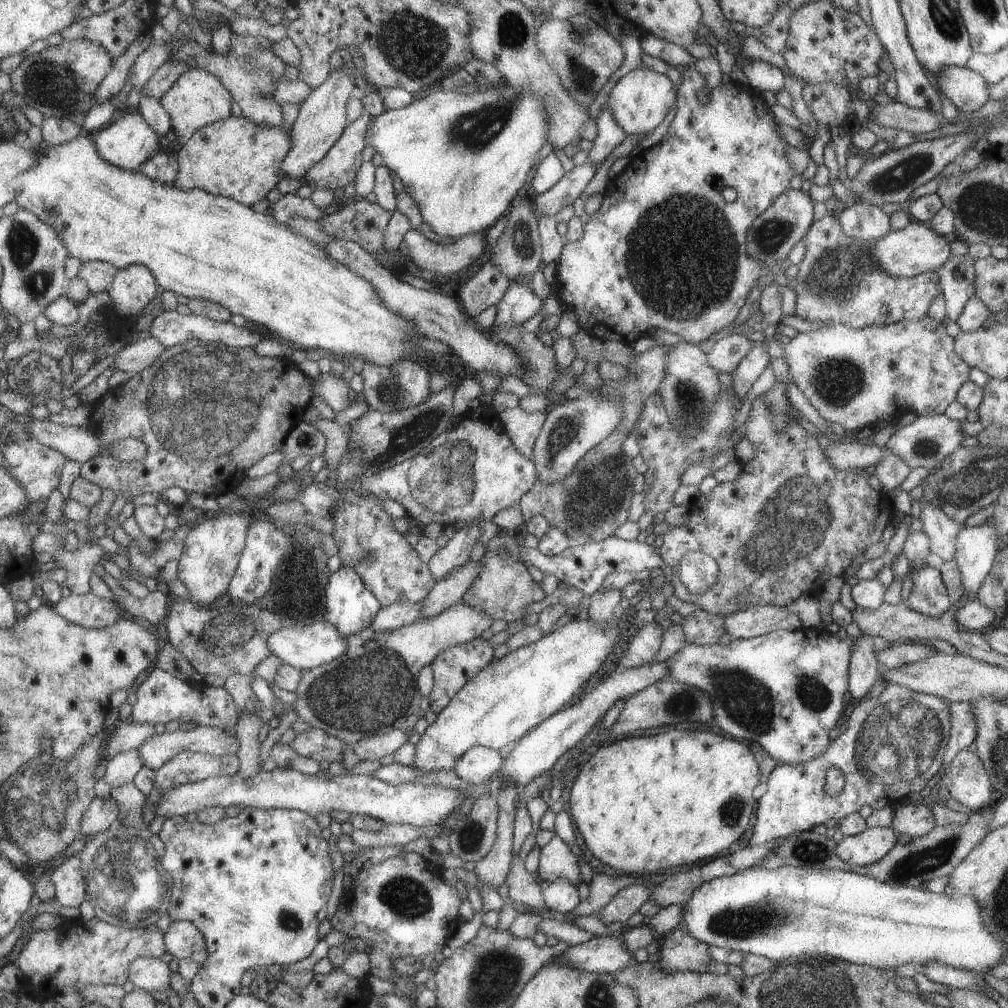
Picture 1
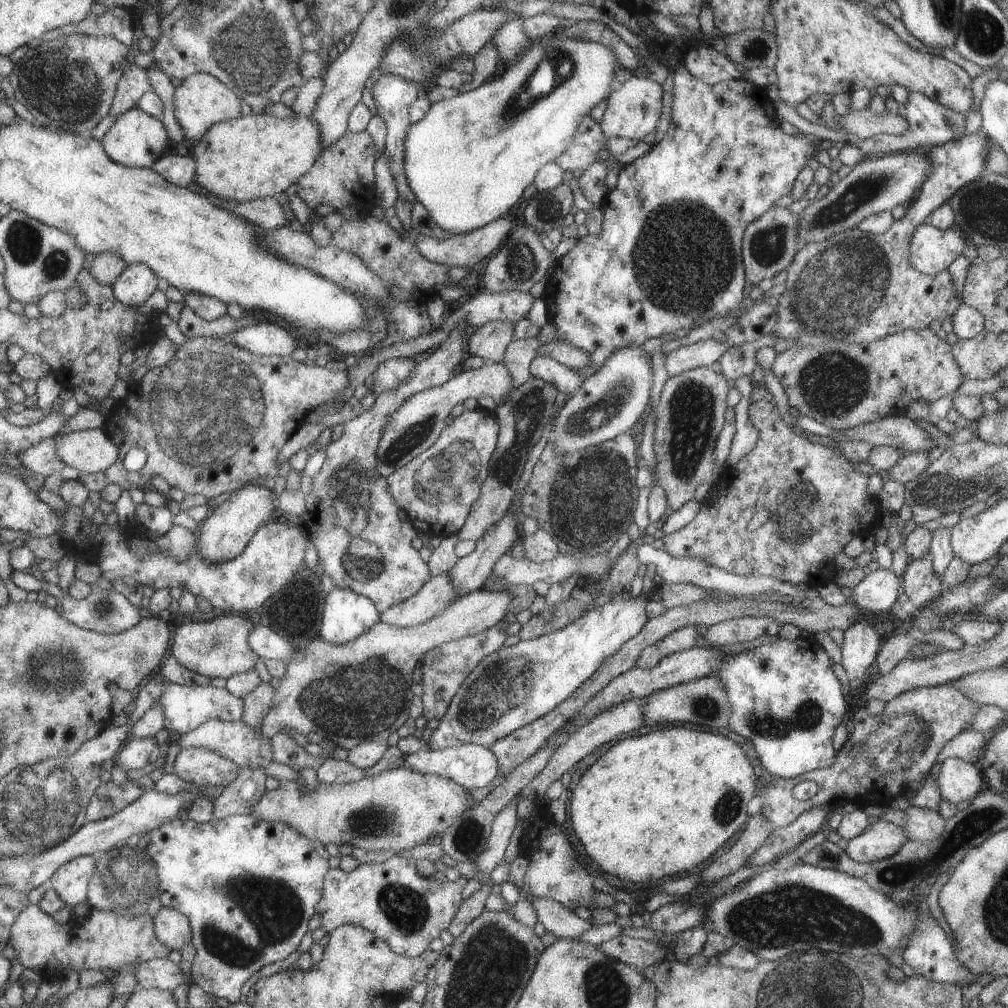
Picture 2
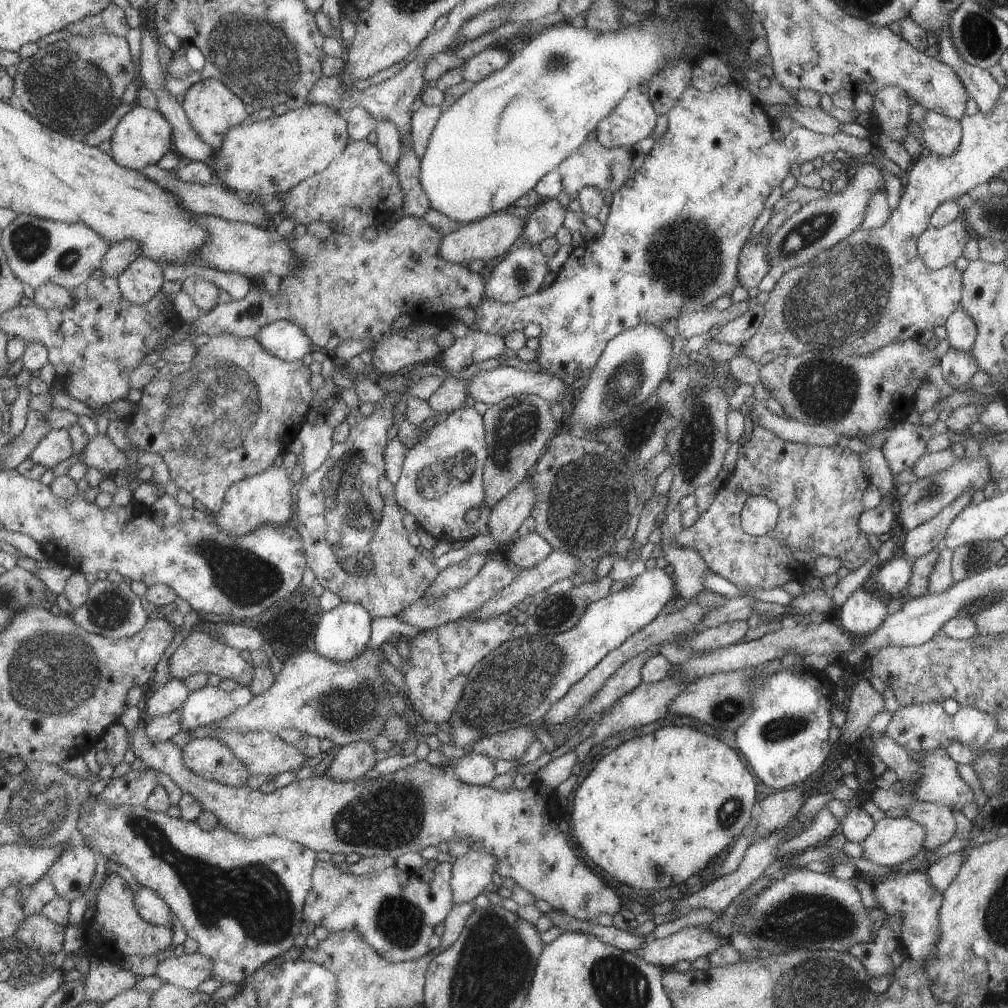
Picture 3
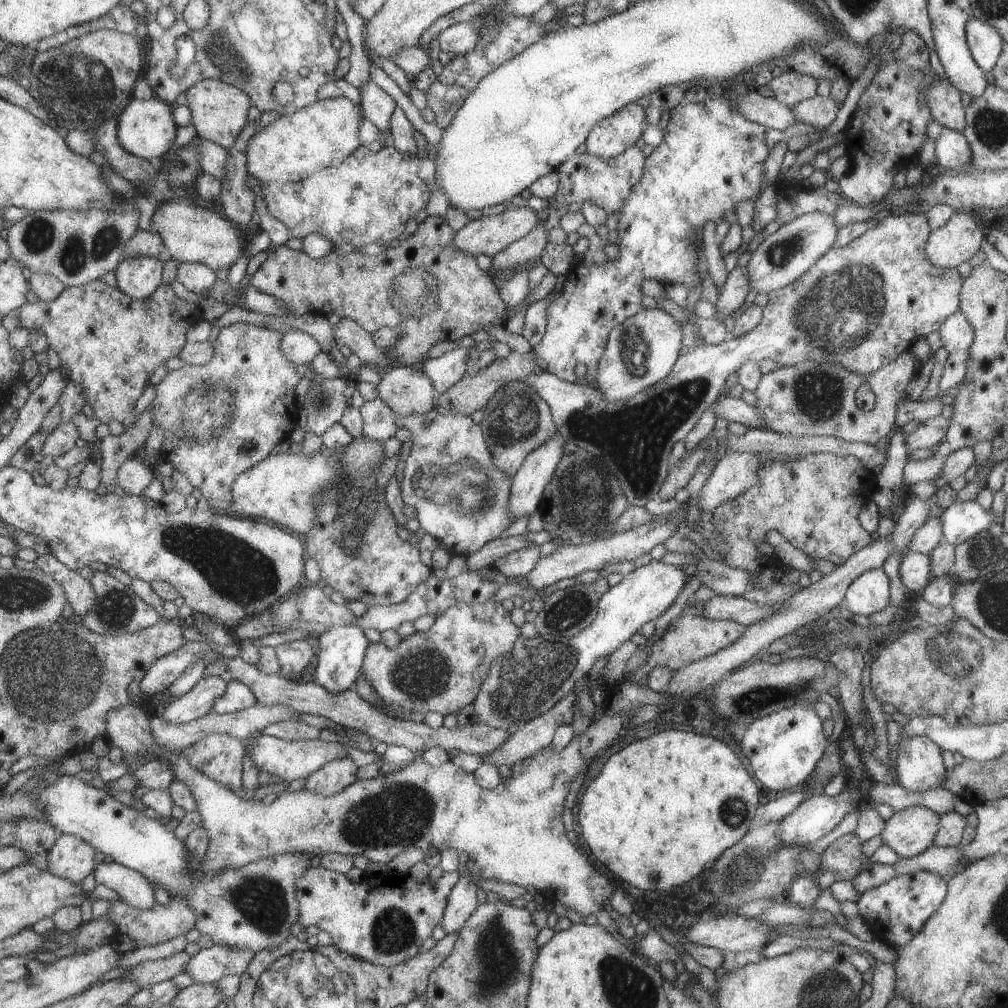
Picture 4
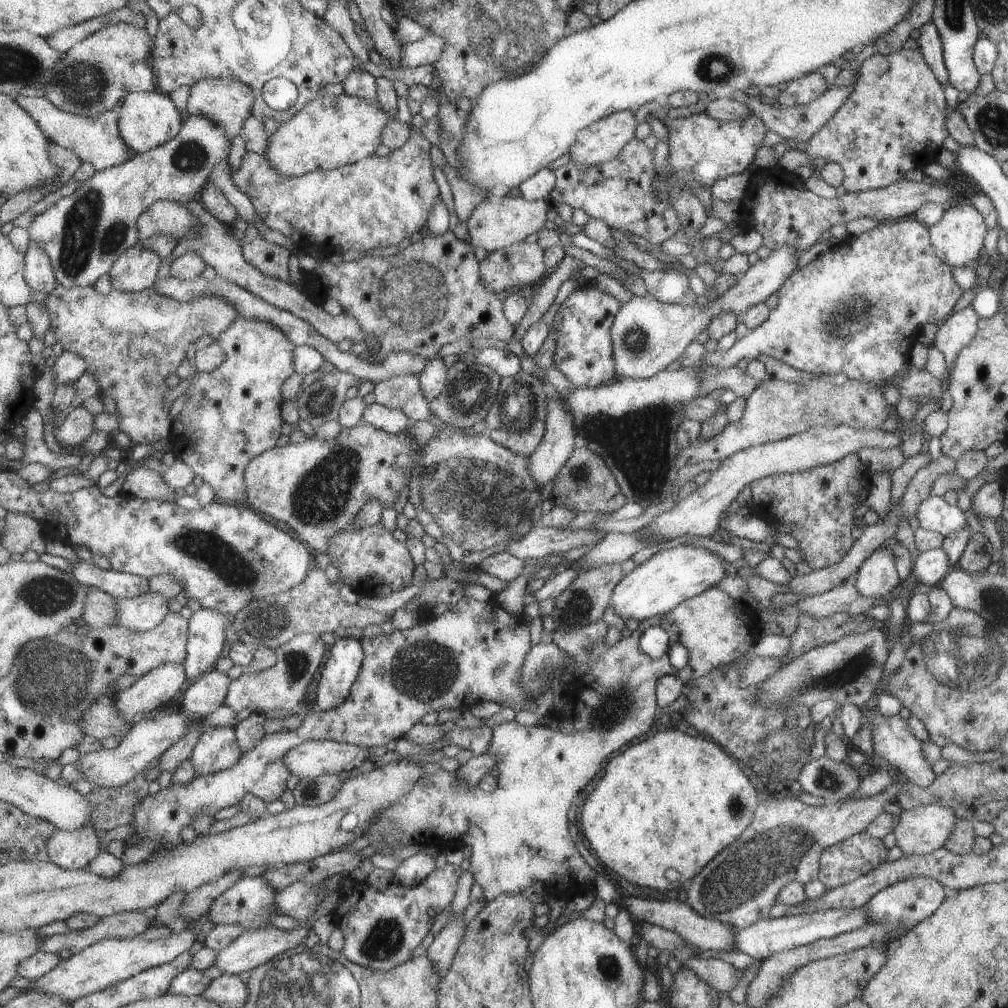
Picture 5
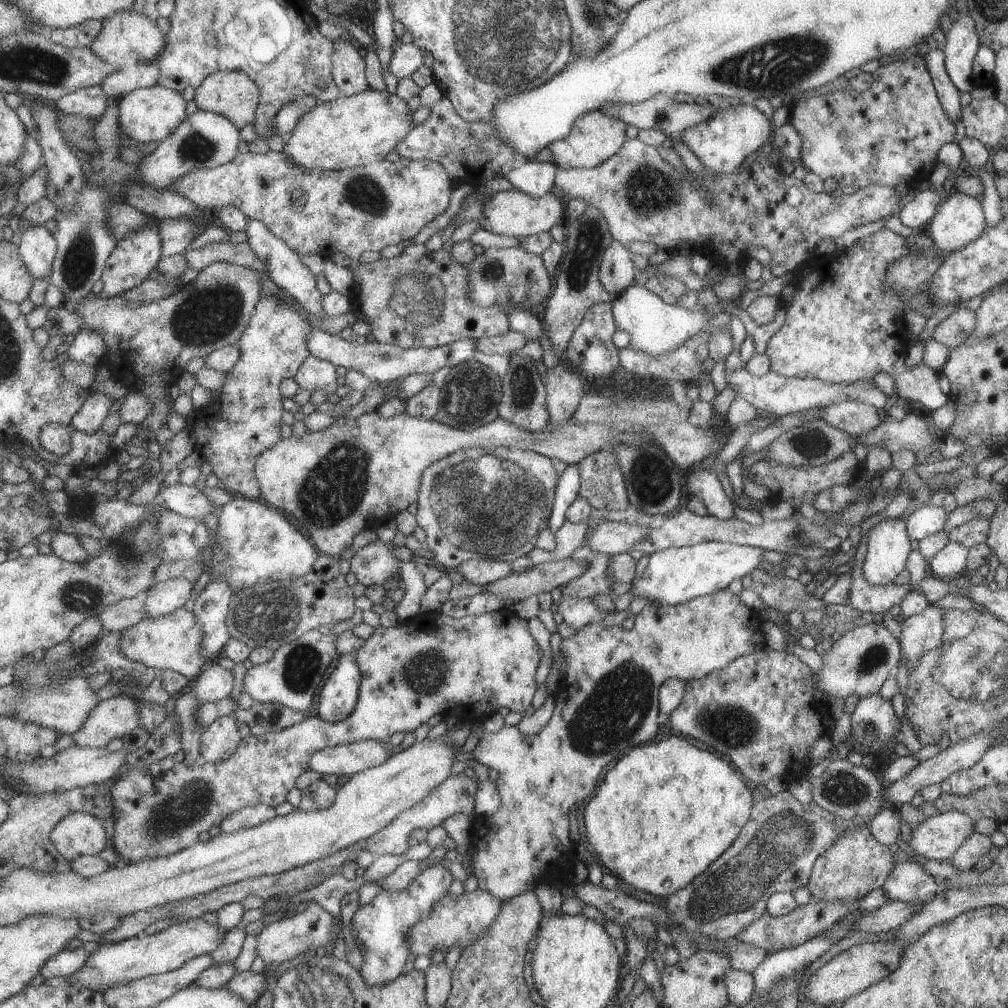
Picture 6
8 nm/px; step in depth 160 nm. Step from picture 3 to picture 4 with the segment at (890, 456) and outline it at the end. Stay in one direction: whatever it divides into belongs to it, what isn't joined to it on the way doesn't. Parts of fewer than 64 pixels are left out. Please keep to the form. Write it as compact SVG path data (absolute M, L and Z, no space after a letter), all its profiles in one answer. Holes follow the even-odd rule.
M937 415L928 418L922 423L918 424L918 428L906 434L906 445L908 454L915 449L933 449L943 439L948 429L948 419L942 415Z

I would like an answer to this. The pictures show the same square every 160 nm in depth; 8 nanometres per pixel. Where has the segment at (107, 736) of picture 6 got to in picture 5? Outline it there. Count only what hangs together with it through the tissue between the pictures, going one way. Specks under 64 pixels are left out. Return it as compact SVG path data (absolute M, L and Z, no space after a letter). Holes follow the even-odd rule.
M165 663L143 675L128 689L117 690L114 706L133 725L145 720L147 714L167 704L186 682L184 666Z

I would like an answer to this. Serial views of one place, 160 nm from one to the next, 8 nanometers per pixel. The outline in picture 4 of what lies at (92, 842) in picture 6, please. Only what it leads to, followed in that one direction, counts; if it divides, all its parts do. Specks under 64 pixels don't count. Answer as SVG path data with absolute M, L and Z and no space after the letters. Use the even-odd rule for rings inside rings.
M61 834L48 856L48 870L74 883L92 880L98 864L96 848L77 835Z

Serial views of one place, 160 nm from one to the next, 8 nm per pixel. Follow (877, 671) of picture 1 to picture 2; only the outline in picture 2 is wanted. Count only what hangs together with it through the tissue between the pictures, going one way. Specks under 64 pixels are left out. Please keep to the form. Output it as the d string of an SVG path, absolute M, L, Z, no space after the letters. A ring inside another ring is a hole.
M853 622L843 631L840 664L845 669L851 689L867 682L866 671L878 656L879 640L875 628L868 622Z

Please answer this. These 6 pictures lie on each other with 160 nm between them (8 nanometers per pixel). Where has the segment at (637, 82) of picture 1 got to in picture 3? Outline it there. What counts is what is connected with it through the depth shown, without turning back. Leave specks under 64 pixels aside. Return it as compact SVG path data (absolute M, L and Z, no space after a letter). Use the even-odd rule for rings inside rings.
M631 89L622 97L621 102L606 118L599 122L596 131L596 140L605 148L633 147L635 143L652 134L655 126L655 108L646 94L637 89Z

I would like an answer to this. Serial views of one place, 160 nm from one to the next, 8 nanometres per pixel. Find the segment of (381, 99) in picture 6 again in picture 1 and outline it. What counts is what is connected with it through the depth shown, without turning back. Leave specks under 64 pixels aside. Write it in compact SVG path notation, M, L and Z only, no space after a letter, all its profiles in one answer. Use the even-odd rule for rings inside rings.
M243 114L231 115L226 119L203 125L187 139L185 145L181 146L177 155L178 169L173 185L184 191L201 189L217 197L233 199L239 204L250 207L263 197L269 197L275 189L275 184L283 177L278 166L285 158L286 152L290 150L290 132L284 128L285 125L270 127L257 124Z

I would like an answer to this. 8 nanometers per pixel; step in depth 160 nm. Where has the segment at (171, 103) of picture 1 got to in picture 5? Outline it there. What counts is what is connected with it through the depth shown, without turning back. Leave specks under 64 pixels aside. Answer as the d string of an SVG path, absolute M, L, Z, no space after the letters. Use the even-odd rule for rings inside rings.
M213 77L201 79L190 86L186 99L186 110L189 115L207 117L212 123L223 127L226 136L237 136L243 121L251 115L254 104L254 92L242 81Z

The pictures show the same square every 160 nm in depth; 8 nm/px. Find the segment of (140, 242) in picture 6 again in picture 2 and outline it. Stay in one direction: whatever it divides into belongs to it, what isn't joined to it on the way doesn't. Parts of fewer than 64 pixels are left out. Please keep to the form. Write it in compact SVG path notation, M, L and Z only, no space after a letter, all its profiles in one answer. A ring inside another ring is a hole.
M134 263L123 270L122 276L113 284L115 295L127 307L145 304L159 286L159 276L147 264Z

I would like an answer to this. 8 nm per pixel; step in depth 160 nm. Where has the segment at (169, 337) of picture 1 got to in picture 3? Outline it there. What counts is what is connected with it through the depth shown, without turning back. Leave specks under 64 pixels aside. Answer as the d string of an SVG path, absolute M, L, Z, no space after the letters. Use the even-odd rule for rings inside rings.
M273 321L261 328L255 338L267 352L284 361L301 359L313 349L303 331L289 321Z

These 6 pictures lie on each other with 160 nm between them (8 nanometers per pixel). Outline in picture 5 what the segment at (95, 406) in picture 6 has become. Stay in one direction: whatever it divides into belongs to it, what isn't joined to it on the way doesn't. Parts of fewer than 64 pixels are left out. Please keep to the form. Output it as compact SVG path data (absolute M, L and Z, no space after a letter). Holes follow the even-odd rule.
M81 406L71 410L56 432L57 442L65 448L83 445L96 431L95 421L96 416Z

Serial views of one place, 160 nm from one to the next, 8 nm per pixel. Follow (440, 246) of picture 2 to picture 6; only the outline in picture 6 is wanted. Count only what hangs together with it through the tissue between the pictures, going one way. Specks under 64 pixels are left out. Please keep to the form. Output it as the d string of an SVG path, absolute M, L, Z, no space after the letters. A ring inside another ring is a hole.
M517 189L501 191L489 196L482 206L482 213L477 218L478 228L505 236L526 237L543 231L548 231L553 225L559 225L563 216L563 202L547 192L540 197L529 196Z

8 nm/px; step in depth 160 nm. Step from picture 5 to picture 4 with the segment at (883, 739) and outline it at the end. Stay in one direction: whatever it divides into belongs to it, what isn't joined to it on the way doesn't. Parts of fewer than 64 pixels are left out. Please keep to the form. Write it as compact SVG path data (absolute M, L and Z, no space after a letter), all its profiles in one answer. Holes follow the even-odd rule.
M926 736L901 737L897 740L896 782L905 790L920 793L940 786L944 772L942 750Z

